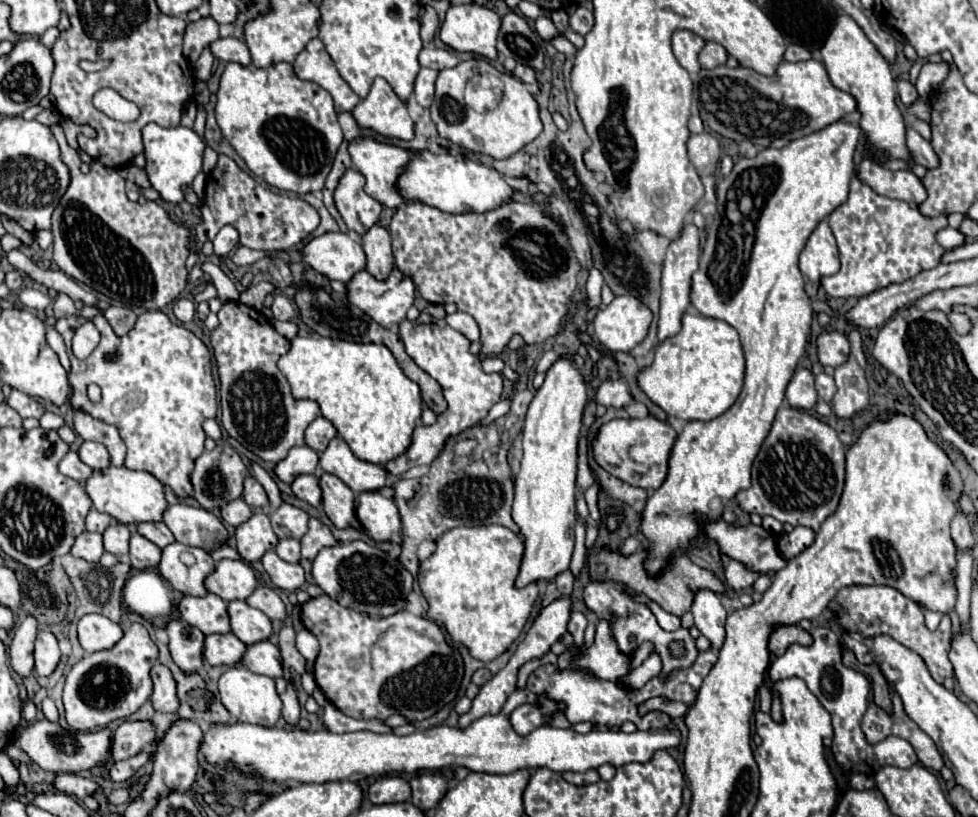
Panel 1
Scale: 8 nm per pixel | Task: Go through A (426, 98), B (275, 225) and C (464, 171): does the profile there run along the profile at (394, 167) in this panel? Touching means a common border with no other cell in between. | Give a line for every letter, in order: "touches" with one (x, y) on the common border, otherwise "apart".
A: apart
B: apart
C: touches (400, 176)

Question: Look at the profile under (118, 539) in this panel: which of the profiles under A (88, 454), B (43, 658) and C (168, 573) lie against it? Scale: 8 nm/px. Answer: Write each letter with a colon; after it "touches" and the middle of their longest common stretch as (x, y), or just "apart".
A: apart
B: apart
C: apart

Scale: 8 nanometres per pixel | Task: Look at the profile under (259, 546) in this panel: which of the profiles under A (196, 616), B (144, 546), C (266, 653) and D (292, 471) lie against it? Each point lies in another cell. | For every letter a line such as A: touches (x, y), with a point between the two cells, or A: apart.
A: apart
B: apart
C: apart
D: apart

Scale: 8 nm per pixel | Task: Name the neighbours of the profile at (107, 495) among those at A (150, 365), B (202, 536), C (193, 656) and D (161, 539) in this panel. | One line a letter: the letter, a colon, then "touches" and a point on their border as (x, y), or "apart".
A: touches (147, 472)
B: touches (164, 512)
C: apart
D: touches (148, 522)

